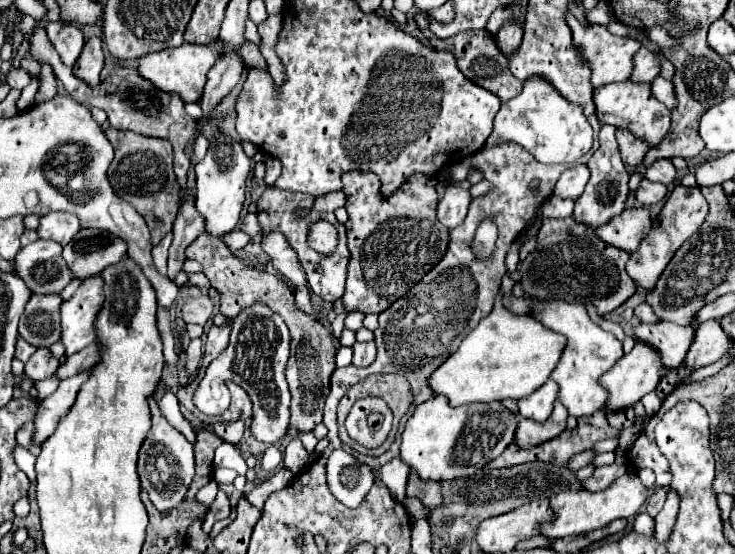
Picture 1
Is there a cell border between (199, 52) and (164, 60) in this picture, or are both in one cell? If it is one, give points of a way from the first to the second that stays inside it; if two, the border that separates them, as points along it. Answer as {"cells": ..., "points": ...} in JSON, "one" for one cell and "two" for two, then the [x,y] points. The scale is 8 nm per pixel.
{"cells":"one","points":[[185,60]]}

